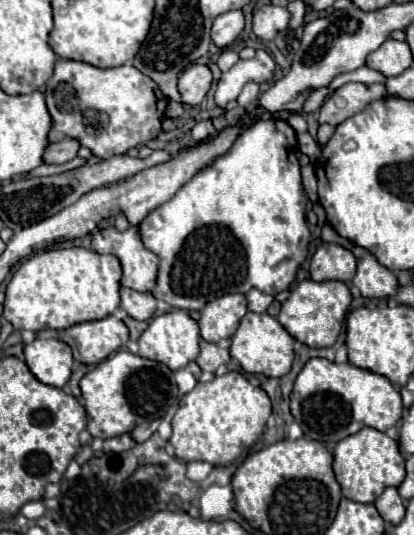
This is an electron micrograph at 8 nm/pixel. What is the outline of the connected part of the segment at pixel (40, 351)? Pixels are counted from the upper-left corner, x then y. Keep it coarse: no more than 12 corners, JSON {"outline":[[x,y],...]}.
{"outline":[[55,338],[25,344],[25,364],[39,382],[61,388],[73,356]]}

